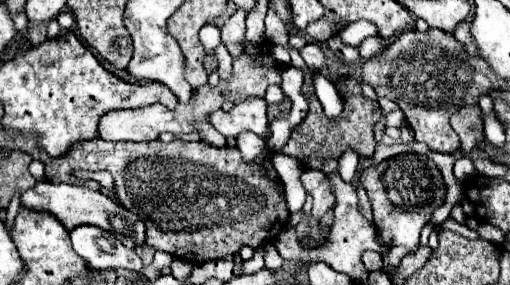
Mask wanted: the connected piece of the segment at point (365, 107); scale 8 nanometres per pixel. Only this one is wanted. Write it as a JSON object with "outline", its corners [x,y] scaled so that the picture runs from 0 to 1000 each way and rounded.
{"outline":[[[678,281],[675,295],[663,295],[663,316],[675,344],[675,393],[663,421],[663,435],[643,428],[643,414],[631,393],[631,372],[624,358],[624,344],[612,344],[604,330],[604,309],[596,302],[596,330],[608,358],[608,386],[604,407],[596,414],[596,428],[588,442],[576,449],[565,505],[553,519],[557,540],[592,561],[596,582],[604,589],[620,589],[631,596],[635,611],[651,611],[663,604],[663,554],[678,519],[690,519],[694,533],[706,540],[706,554],[729,554],[733,547],[733,519],[737,519],[737,491],[733,491],[733,442],[737,428],[745,428],[749,414],[749,379],[741,372],[741,358],[722,351],[706,302],[698,295],[698,281]]]}

